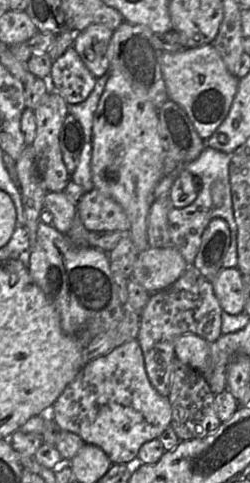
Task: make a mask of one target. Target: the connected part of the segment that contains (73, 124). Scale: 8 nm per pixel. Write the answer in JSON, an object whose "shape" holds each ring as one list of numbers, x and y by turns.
{"shape":[[68,114,59,133,59,143,66,169,71,175,78,166,84,146,84,132,80,122]]}

